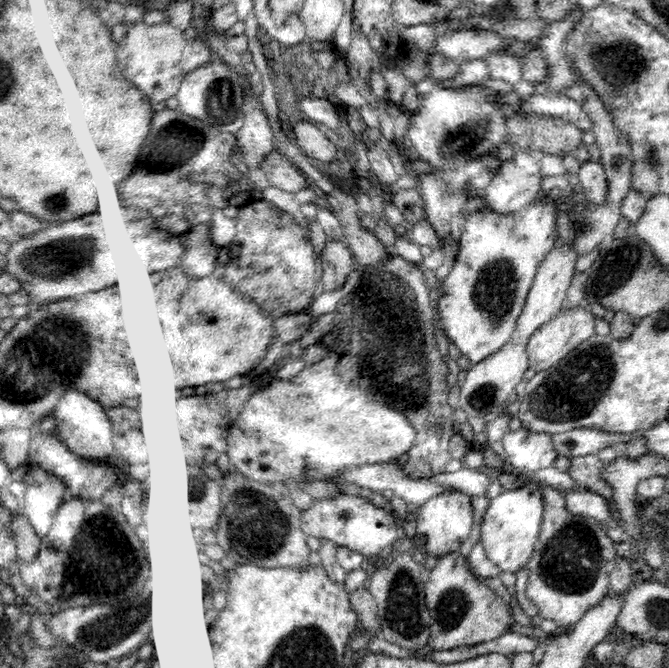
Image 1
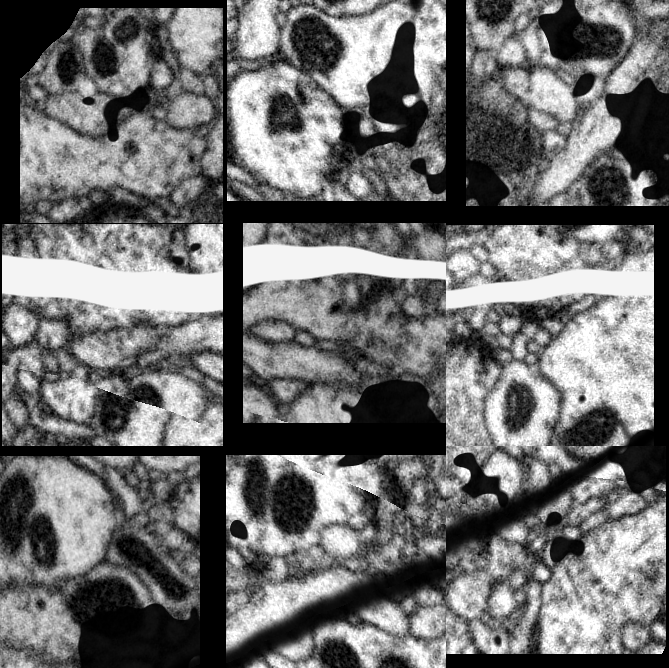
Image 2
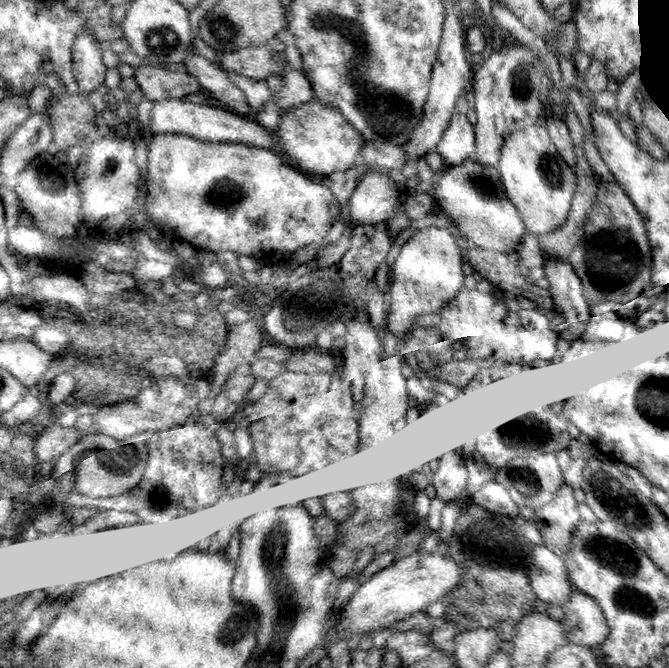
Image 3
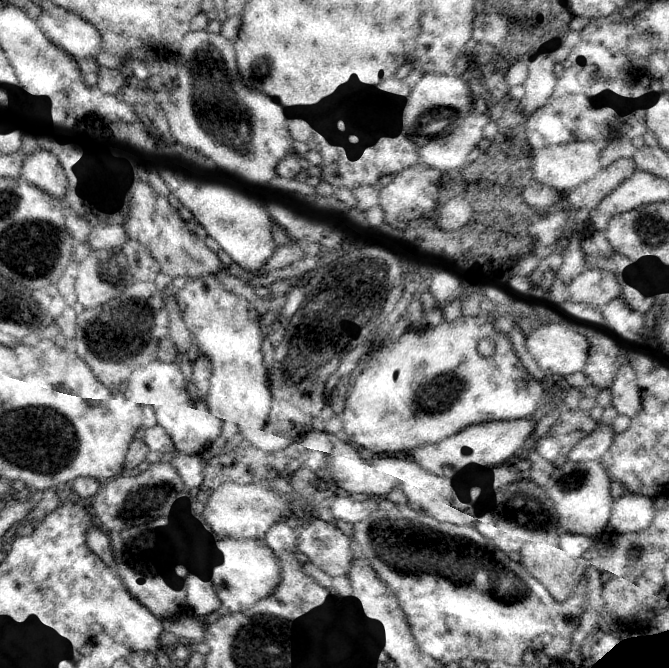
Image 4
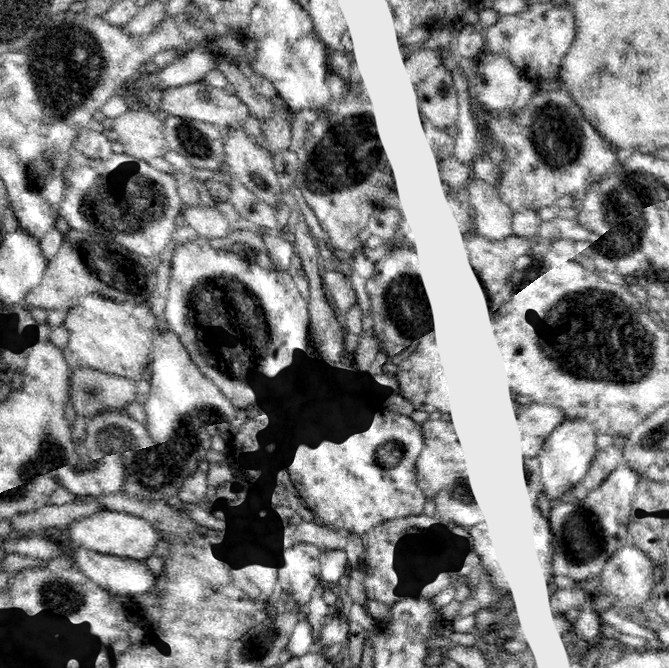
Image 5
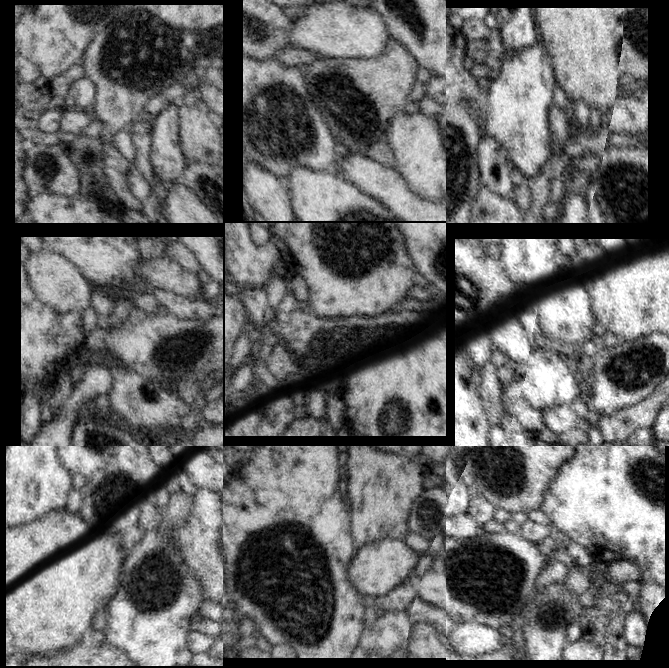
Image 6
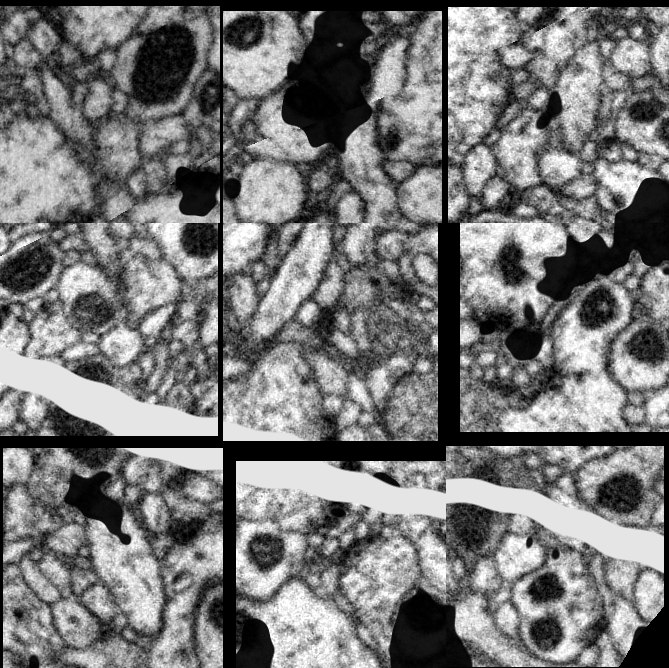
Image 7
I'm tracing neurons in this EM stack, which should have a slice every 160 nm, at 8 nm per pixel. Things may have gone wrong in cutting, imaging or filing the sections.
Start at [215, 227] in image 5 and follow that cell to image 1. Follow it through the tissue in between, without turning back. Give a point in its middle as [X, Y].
[520, 183]

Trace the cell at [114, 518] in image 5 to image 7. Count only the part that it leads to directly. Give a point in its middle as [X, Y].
[257, 42]

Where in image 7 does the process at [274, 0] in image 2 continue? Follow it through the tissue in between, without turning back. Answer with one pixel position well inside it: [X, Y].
[587, 231]

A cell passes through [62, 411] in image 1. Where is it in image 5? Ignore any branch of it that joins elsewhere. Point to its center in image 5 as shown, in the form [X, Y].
[564, 457]

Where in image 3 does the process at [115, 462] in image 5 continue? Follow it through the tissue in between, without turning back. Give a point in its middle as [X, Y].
[458, 142]

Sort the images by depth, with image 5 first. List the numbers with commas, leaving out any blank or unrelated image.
5, 6, 1, 4, 3, 7, 2

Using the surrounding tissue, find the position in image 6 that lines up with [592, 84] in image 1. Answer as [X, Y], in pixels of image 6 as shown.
[151, 83]

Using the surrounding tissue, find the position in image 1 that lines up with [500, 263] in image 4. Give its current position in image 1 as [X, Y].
[379, 133]

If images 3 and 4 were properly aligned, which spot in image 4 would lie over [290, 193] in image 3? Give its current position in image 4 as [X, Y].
[400, 419]

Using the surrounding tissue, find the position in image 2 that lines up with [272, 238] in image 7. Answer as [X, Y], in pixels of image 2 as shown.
[319, 404]

